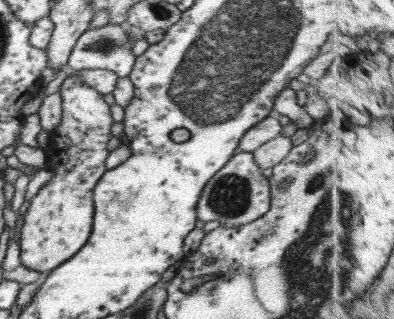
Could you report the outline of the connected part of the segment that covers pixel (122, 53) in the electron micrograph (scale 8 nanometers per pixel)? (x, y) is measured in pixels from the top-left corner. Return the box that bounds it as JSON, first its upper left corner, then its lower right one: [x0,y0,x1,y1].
[66,24,136,78]

